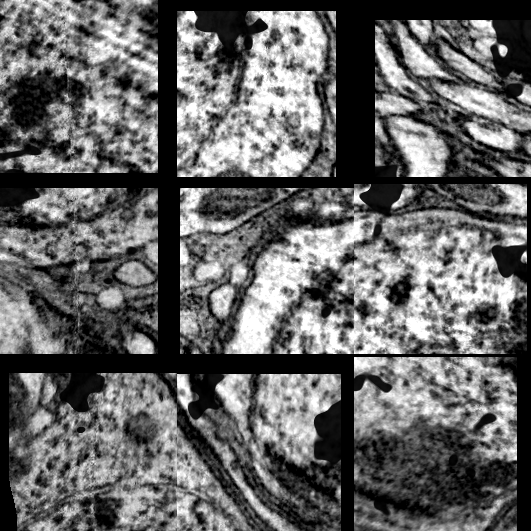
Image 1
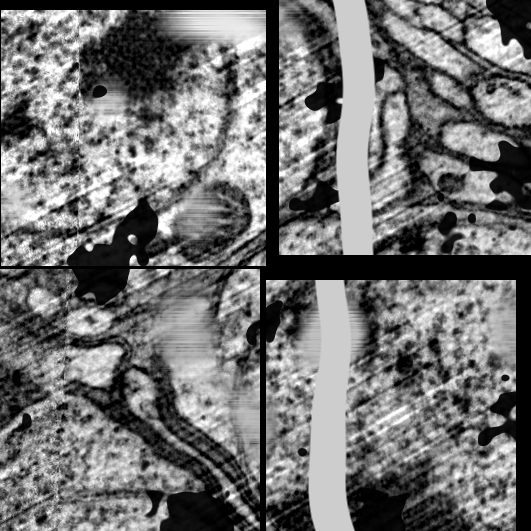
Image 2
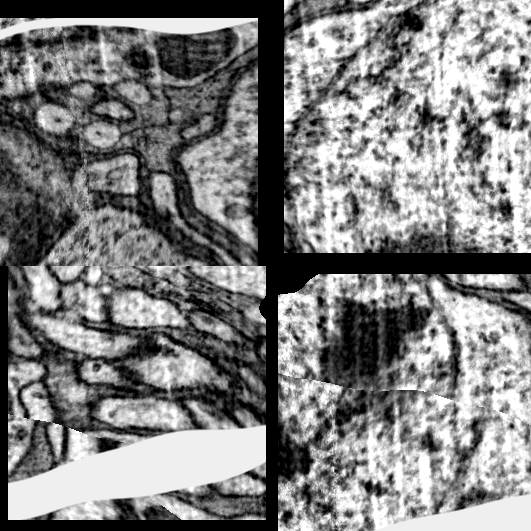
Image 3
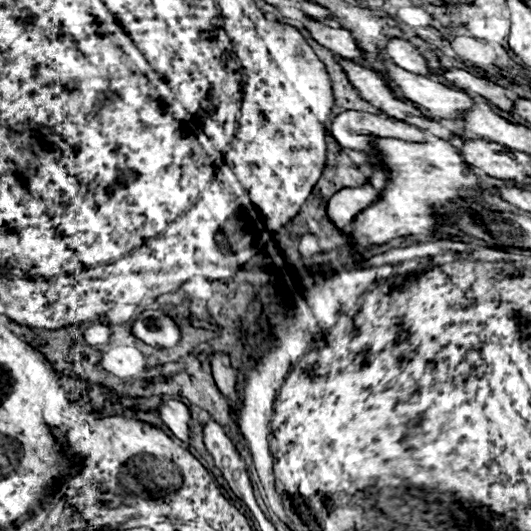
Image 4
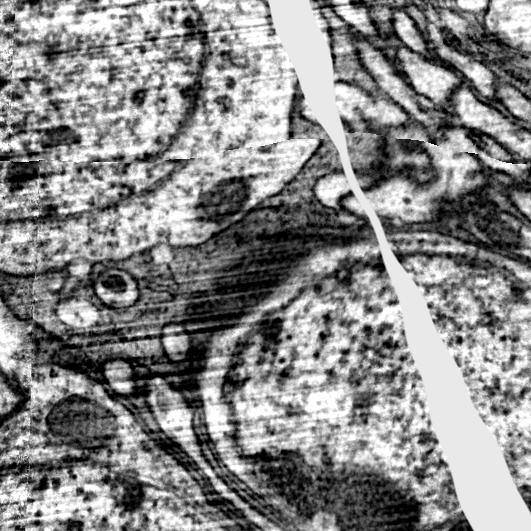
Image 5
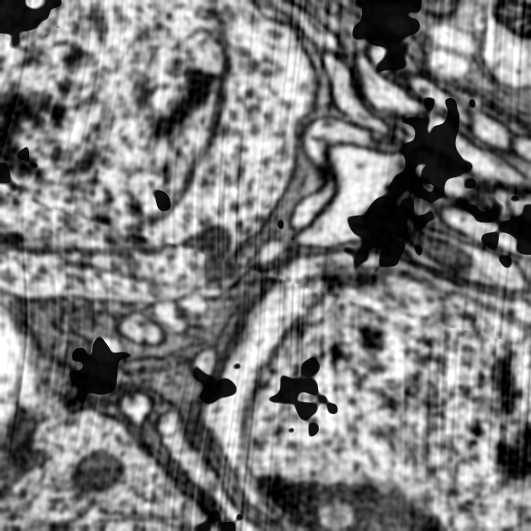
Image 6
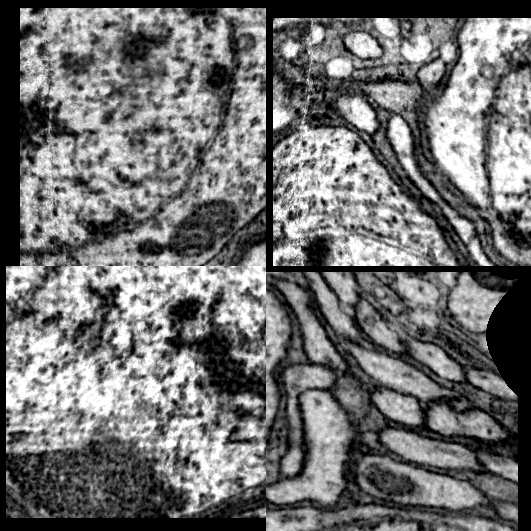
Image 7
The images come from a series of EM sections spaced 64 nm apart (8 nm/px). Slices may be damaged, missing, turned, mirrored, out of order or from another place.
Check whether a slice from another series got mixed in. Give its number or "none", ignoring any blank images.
none

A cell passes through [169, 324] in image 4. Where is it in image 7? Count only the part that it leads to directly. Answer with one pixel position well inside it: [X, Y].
[364, 46]

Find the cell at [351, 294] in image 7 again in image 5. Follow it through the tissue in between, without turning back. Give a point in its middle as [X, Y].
[406, 29]

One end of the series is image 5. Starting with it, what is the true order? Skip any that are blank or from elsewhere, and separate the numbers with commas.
5, 4, 6, 1, 7, 3, 2

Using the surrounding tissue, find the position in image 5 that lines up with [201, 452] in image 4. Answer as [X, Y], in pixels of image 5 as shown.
[132, 401]

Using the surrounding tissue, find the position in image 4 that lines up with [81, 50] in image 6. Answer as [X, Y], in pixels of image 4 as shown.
[80, 77]

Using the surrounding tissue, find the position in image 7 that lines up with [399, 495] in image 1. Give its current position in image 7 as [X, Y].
[100, 506]

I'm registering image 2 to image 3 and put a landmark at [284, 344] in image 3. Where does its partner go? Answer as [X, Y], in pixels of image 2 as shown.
[71, 45]

